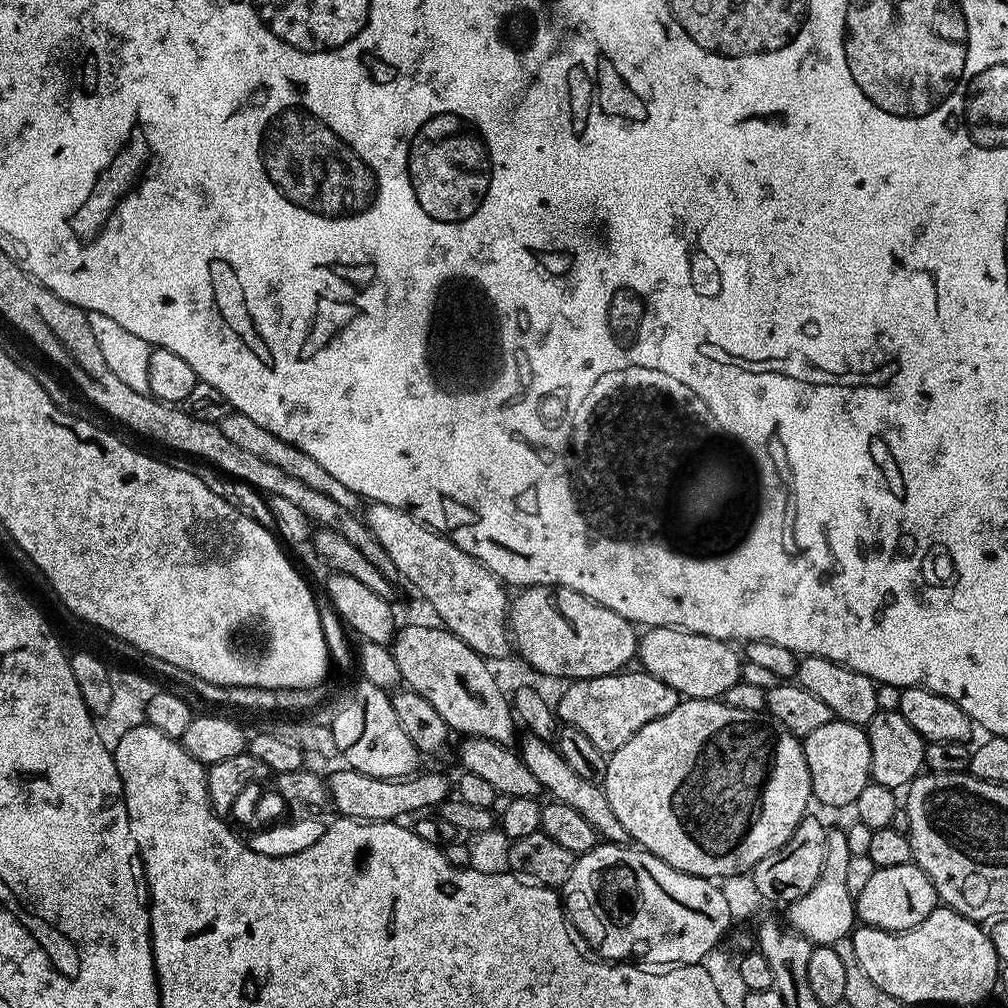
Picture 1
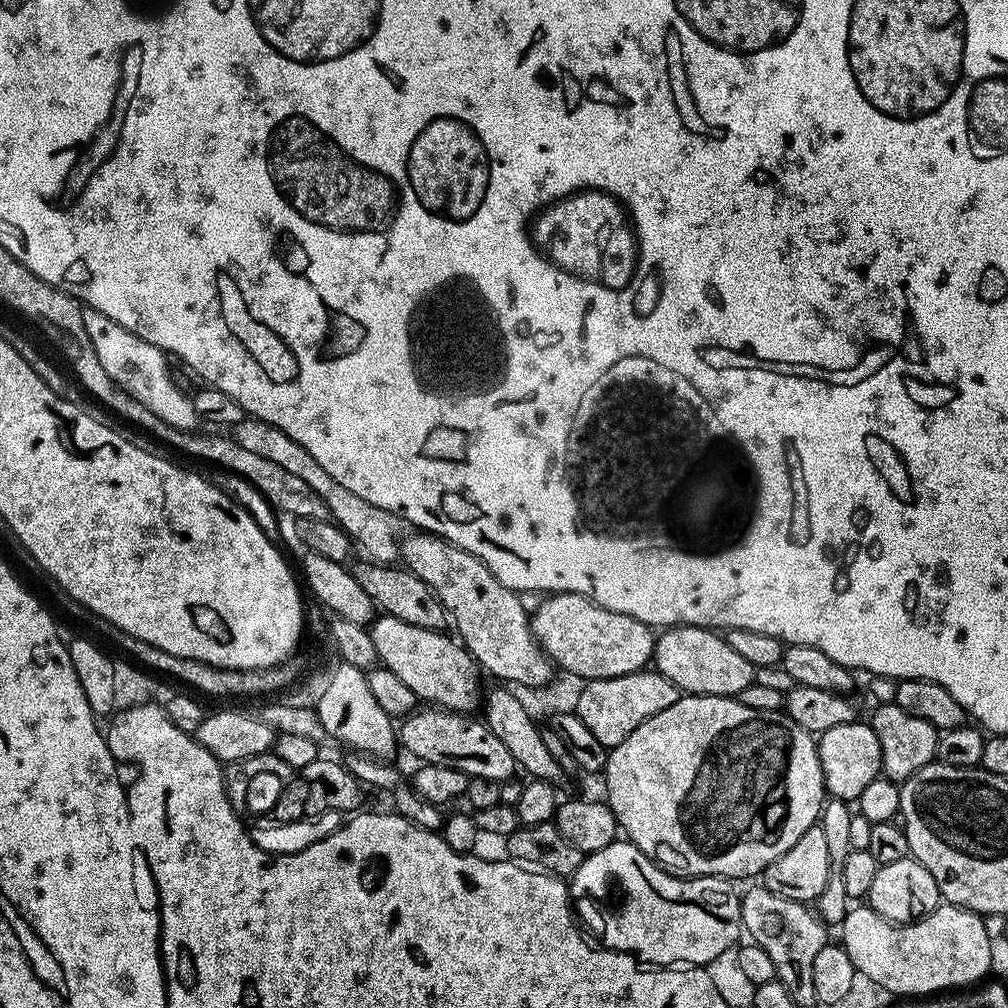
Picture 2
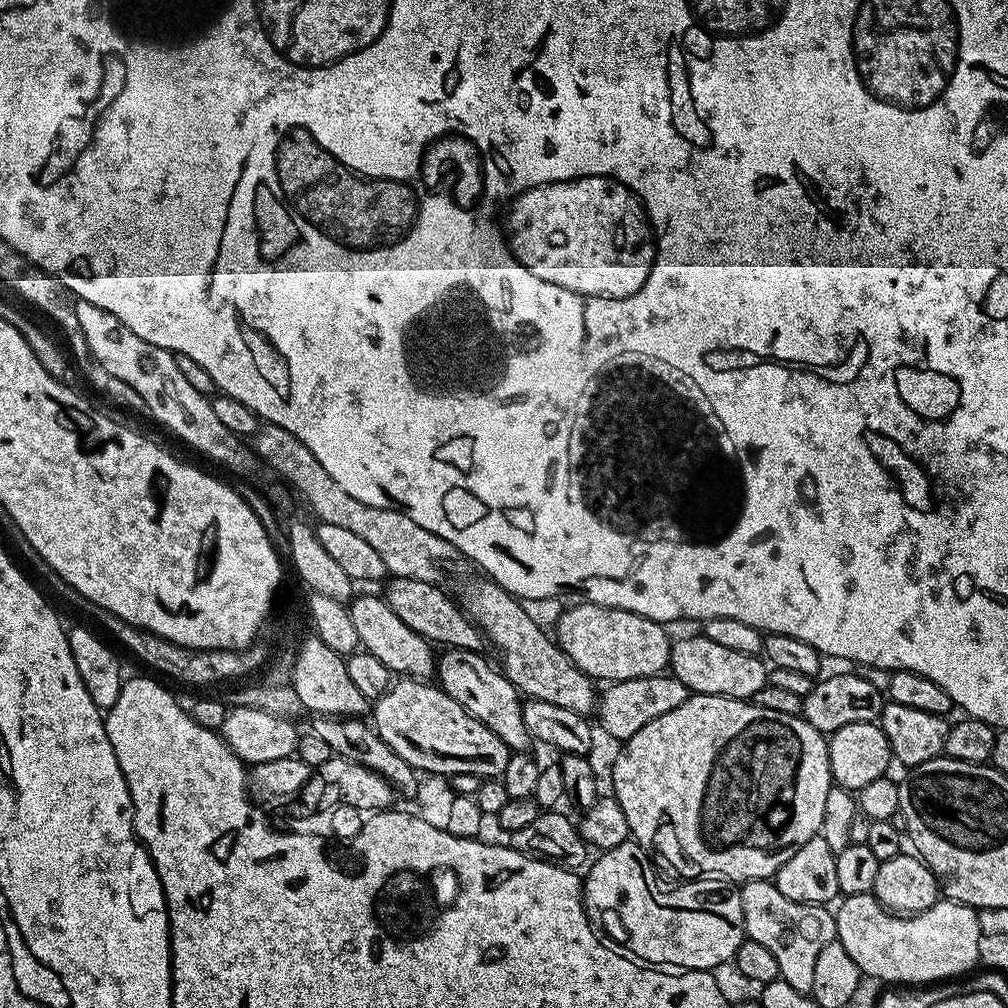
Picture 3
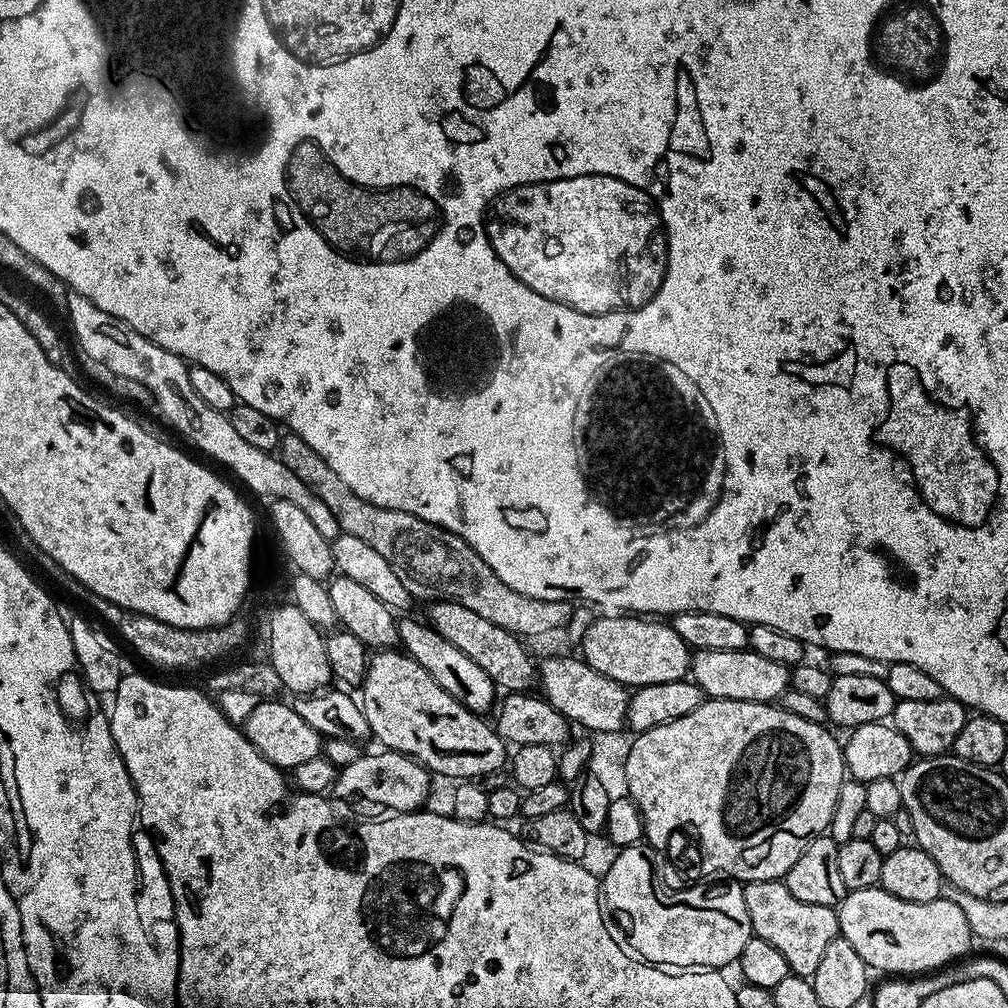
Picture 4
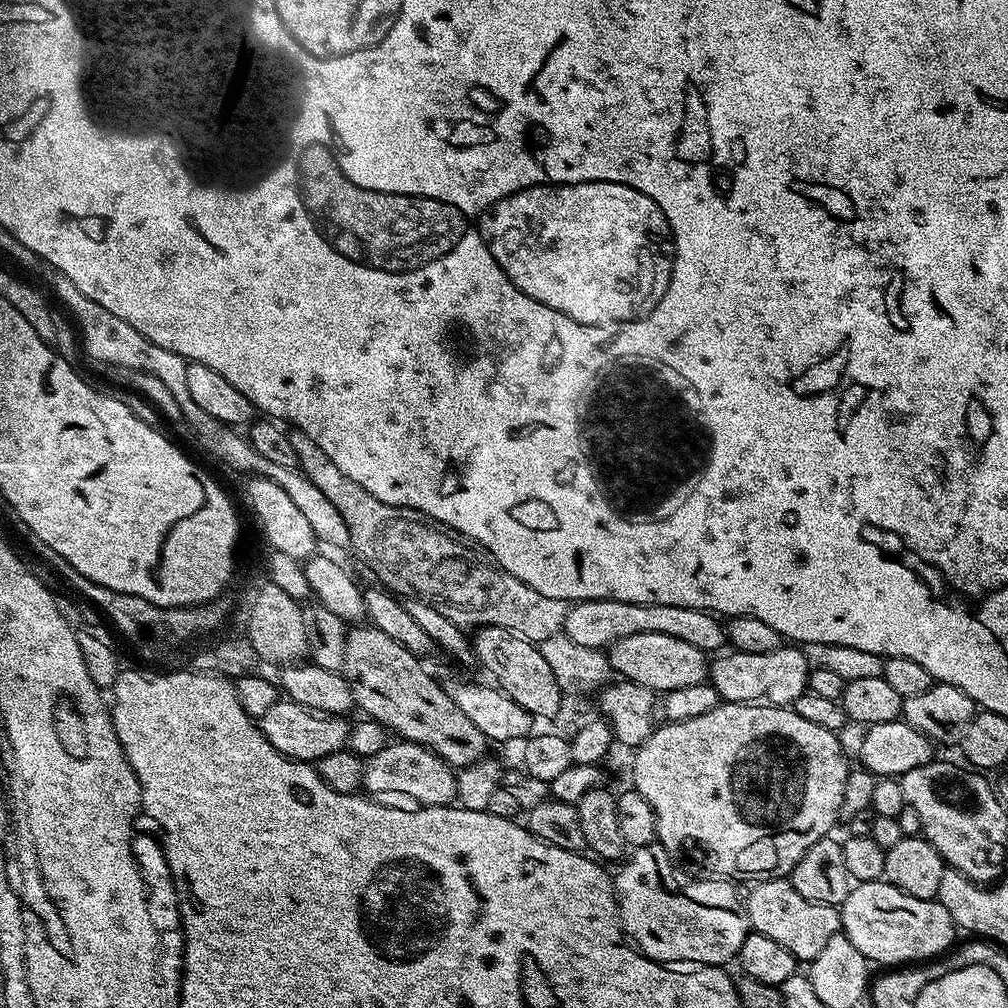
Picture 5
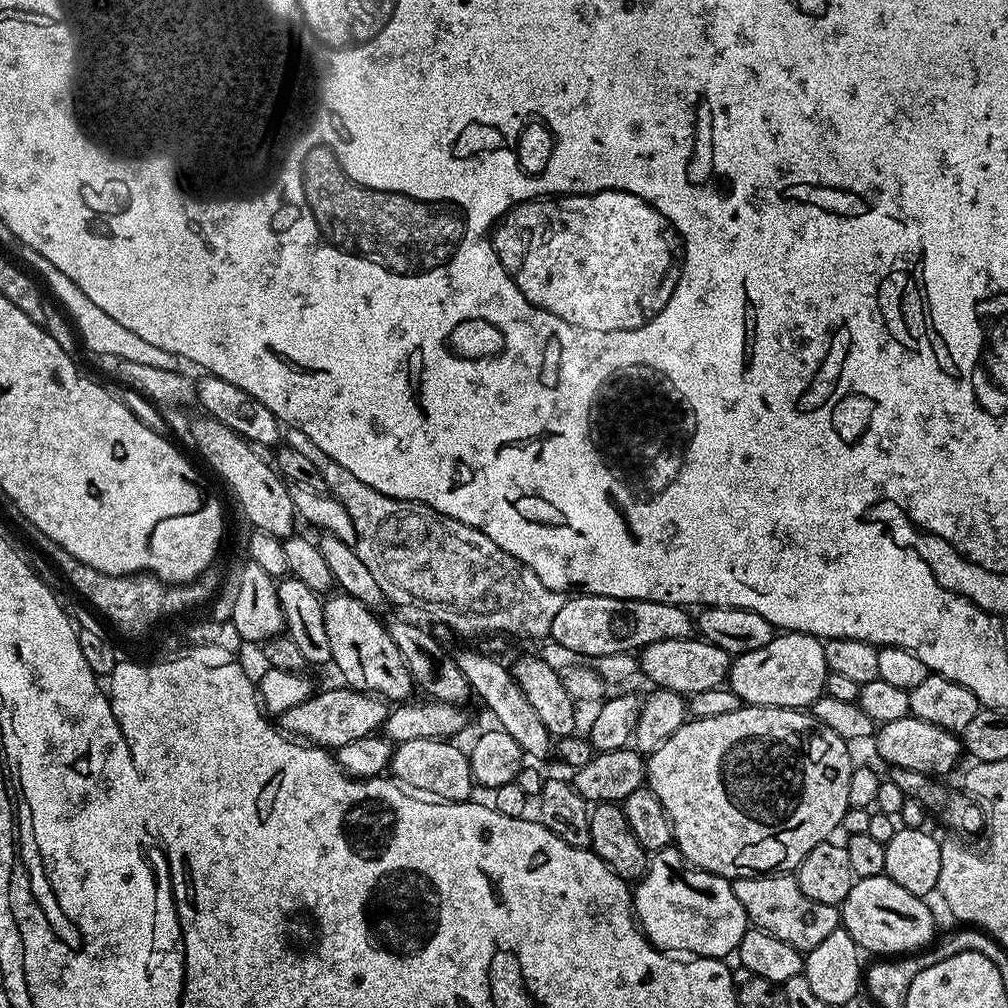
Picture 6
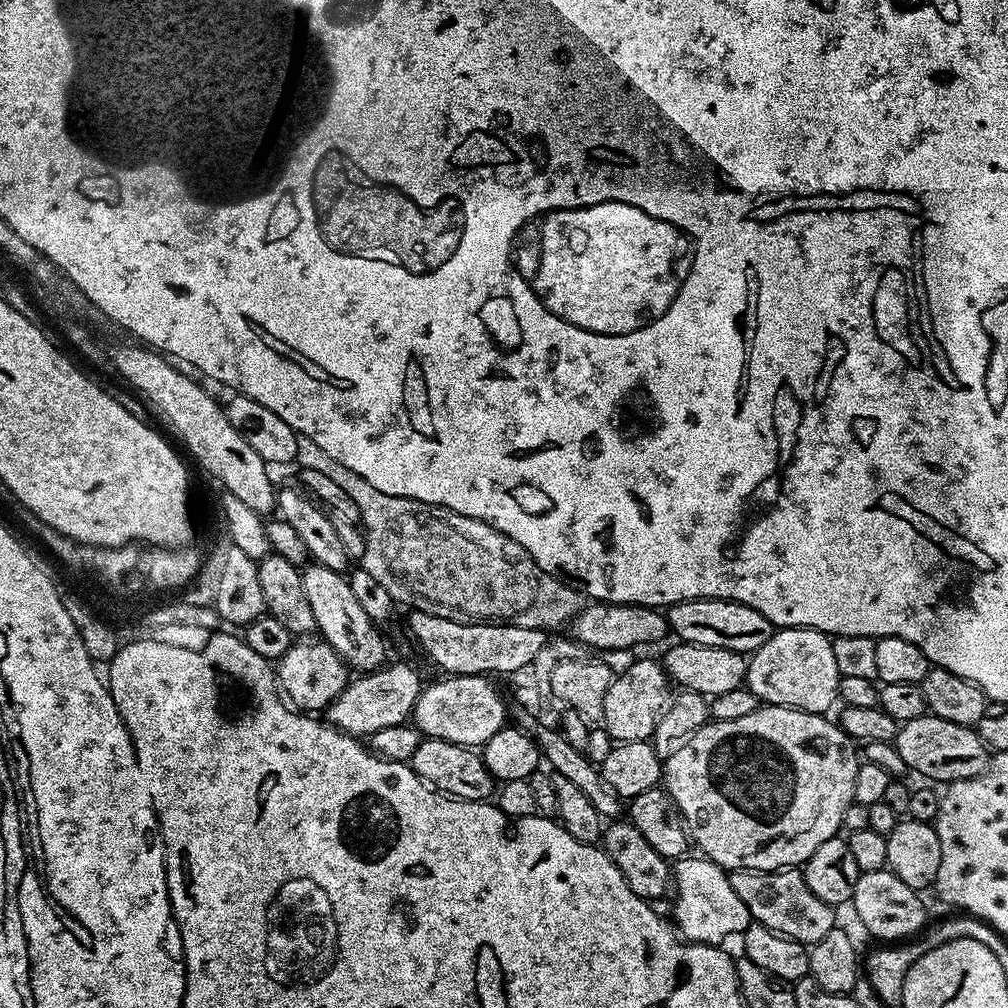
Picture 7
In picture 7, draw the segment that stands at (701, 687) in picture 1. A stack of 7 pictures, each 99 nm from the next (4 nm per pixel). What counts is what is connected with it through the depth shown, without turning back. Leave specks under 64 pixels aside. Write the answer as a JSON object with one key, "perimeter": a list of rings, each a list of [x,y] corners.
{"perimeter":[[[782,628],[773,631],[766,646],[748,656],[746,687],[765,705],[824,714],[832,703],[837,703],[840,677],[832,640],[825,633],[816,628]]]}

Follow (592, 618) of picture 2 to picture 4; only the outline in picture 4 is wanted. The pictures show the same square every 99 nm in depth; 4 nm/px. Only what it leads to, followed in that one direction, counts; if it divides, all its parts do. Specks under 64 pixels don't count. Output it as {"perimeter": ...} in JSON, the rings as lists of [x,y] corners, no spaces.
{"perimeter":[[[640,614],[597,615],[578,644],[582,658],[598,674],[614,678],[614,682],[635,690],[654,682],[678,682],[689,675],[692,652],[672,629],[671,623],[660,618],[645,618]]]}

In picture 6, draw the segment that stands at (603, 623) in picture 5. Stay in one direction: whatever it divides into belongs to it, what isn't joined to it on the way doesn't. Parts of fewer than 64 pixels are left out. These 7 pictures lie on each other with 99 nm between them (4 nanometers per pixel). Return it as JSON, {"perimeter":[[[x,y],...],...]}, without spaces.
{"perimeter":[[[587,594],[577,595],[577,600],[569,599],[566,607],[561,610],[559,618],[552,623],[552,630],[550,633],[553,641],[559,641],[562,646],[568,647],[570,650],[576,652],[577,657],[595,658],[602,655],[616,655],[619,652],[625,654],[635,653],[637,650],[650,646],[654,642],[662,642],[663,640],[691,640],[694,636],[694,616],[687,607],[679,604],[667,604],[666,602],[650,602],[649,600],[623,600],[622,598],[610,598],[609,596],[589,596]]]}

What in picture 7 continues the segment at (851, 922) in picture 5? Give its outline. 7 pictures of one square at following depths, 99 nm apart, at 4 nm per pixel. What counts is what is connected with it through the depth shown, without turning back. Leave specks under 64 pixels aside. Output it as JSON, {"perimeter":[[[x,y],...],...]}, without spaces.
{"perimeter":[[[890,870],[883,872],[861,872],[854,886],[850,908],[856,911],[860,924],[880,942],[903,942],[915,937],[925,927],[924,904],[920,901],[921,893],[906,886]]]}

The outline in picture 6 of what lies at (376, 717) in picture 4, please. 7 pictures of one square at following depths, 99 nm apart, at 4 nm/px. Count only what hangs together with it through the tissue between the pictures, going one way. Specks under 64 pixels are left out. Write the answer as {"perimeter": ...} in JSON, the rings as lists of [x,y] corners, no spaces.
{"perimeter":[[[335,595],[324,600],[324,617],[326,634],[330,637],[331,663],[340,671],[344,679],[341,681],[355,692],[370,692],[388,702],[407,701],[413,695],[414,683],[398,646],[385,628],[385,621],[379,620],[373,609],[362,606],[358,598]]]}

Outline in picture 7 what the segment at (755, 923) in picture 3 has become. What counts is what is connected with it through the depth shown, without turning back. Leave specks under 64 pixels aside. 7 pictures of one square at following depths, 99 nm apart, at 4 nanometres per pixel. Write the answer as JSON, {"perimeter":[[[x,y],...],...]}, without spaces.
{"perimeter":[[[799,867],[781,868],[779,872],[766,870],[750,870],[737,868],[728,872],[730,886],[734,886],[734,894],[746,902],[746,910],[753,921],[783,936],[794,938],[806,946],[816,944],[830,930],[837,927],[837,909],[833,905],[822,902],[810,886],[806,886],[806,878]]]}

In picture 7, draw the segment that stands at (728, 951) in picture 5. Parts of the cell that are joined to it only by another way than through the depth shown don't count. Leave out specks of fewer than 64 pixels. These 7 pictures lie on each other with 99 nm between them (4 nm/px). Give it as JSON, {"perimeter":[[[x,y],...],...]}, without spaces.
{"perimeter":[[[685,854],[674,864],[674,896],[676,905],[670,913],[679,935],[695,944],[720,946],[727,936],[739,937],[753,923],[752,915],[746,910],[746,902],[734,894],[730,878],[725,869],[703,855]]]}

